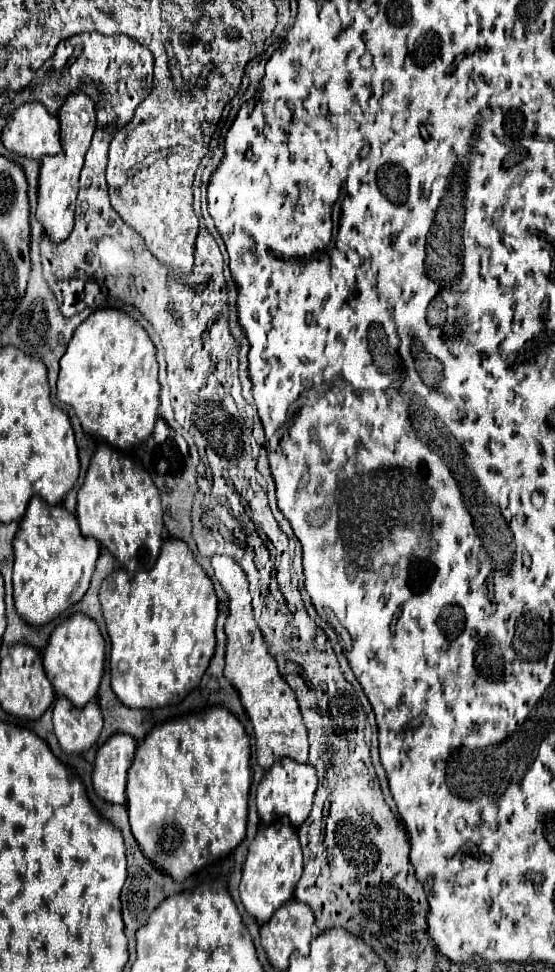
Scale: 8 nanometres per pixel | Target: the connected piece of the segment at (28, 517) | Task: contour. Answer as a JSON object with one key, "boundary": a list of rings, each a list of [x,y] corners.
{"boundary":[[[39,496],[31,498],[27,512],[19,524],[19,532],[15,534],[13,548],[15,608],[19,616],[33,626],[51,622],[55,616],[83,598],[99,556],[99,542],[93,538],[85,538],[79,532],[75,514],[67,512],[61,504],[51,506],[39,500]]]}

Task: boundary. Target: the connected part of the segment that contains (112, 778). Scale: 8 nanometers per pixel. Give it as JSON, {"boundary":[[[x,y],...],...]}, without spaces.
{"boundary":[[[115,734],[97,750],[93,766],[93,788],[103,800],[125,804],[125,780],[135,756],[135,748],[137,742],[133,736]]]}

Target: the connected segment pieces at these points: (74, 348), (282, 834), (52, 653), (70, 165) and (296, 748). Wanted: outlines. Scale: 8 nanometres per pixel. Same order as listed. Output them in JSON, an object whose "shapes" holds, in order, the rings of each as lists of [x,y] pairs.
{"shapes":[[[[103,308],[75,330],[61,358],[57,400],[77,412],[87,434],[129,450],[153,432],[159,408],[157,370],[157,348],[147,332],[127,312]]],[[[287,816],[275,820],[275,824],[261,826],[255,840],[249,846],[247,860],[243,866],[241,886],[239,886],[239,894],[245,910],[259,924],[265,924],[281,904],[293,898],[293,890],[301,878],[301,872],[303,872],[303,856],[301,856],[299,836],[297,830],[287,820]]],[[[73,614],[59,624],[43,652],[43,666],[57,694],[69,698],[75,706],[83,706],[97,696],[105,662],[105,642],[97,624],[85,614]]],[[[85,92],[69,94],[59,110],[59,122],[61,122],[61,152],[55,156],[41,158],[39,206],[37,206],[37,220],[45,226],[45,234],[55,242],[65,240],[73,230],[79,172],[83,168],[85,152],[95,132],[95,102]]],[[[213,556],[211,562],[213,562],[215,578],[221,582],[223,590],[229,596],[229,618],[225,622],[225,634],[227,634],[225,676],[237,688],[241,696],[241,704],[245,706],[245,712],[253,724],[257,762],[263,770],[271,768],[273,762],[283,756],[293,758],[297,762],[307,762],[307,756],[309,756],[307,728],[301,720],[295,694],[277,672],[277,662],[269,654],[265,638],[253,620],[251,594],[249,594],[249,582],[245,578],[245,572],[229,556]]]]}

